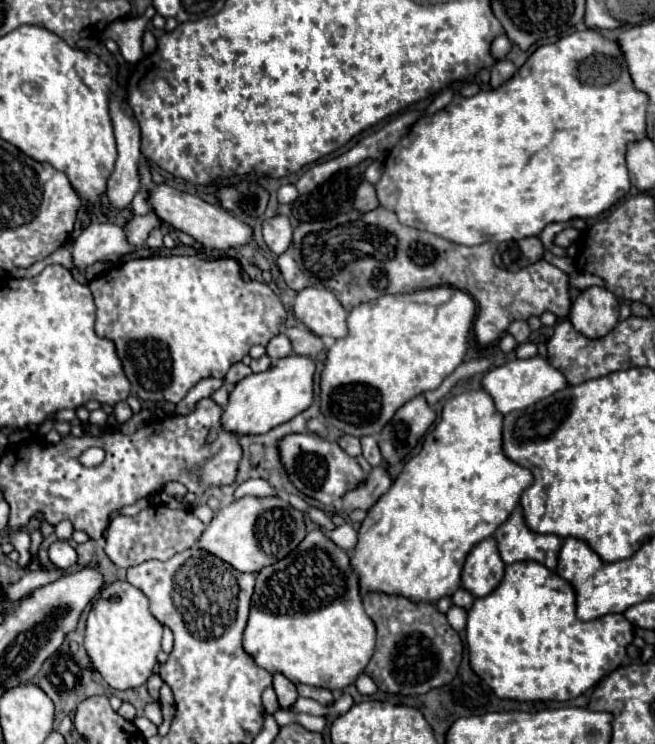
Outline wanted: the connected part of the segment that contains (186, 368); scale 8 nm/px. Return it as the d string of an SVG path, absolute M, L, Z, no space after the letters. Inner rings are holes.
M153 255L152 258L136 258L136 260L128 260L122 266L116 266L110 272L94 278L88 286L90 286L92 294L94 294L94 304L96 304L96 334L106 338L106 340L110 340L110 342L114 342L116 354L118 354L118 358L122 362L126 378L132 384L132 390L138 394L140 400L146 400L146 402L162 402L164 400L164 402L178 404L188 394L188 390L194 388L202 378L208 378L208 376L224 378L228 374L230 366L240 362L254 344L264 344L266 346L280 332L280 328L282 328L282 324L286 320L286 310L284 310L280 298L276 298L276 292L264 282L242 280L238 262L230 257L221 257L218 260L200 260L198 255Z

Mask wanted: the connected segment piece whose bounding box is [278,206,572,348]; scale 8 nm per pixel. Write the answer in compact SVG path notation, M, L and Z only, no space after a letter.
M378 206L364 214L352 210L330 220L300 224L294 230L290 248L278 258L278 268L288 288L296 292L308 286L332 290L346 312L386 294L412 294L416 288L452 286L464 290L478 306L472 332L484 348L494 344L514 320L528 320L544 312L554 312L560 320L568 318L572 302L570 282L562 270L540 260L512 274L494 266L494 252L494 242L468 248L436 234L402 226L394 212Z

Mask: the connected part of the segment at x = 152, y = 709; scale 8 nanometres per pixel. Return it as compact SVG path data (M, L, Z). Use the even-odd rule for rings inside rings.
M152 700L150 704L146 704L146 708L144 708L144 716L146 718L150 718L156 726L160 726L162 724L162 712L160 712L160 702L156 702L156 700Z

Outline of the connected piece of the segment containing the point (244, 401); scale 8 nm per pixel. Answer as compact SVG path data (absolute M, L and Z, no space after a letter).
M290 354L286 358L276 360L268 370L250 374L230 390L228 404L220 418L222 428L238 436L266 434L274 426L292 420L296 414L304 412L312 404L314 372L316 372L316 366L310 358L300 354Z

